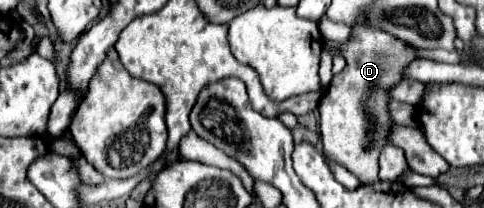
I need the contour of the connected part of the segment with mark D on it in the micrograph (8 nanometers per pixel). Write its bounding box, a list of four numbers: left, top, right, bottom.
[318,22,414,184]

